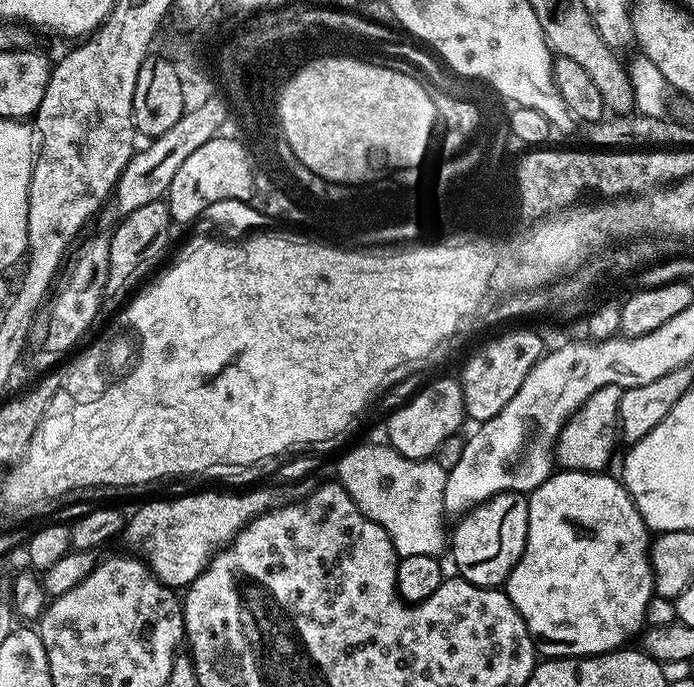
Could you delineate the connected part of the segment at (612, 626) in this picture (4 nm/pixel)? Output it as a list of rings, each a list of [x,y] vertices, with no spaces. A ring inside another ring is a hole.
[[[556,470],[528,496],[526,546],[510,570],[506,591],[522,614],[541,657],[615,652],[635,641],[646,627],[648,607],[656,591],[648,557],[650,529],[623,483],[608,475]]]

